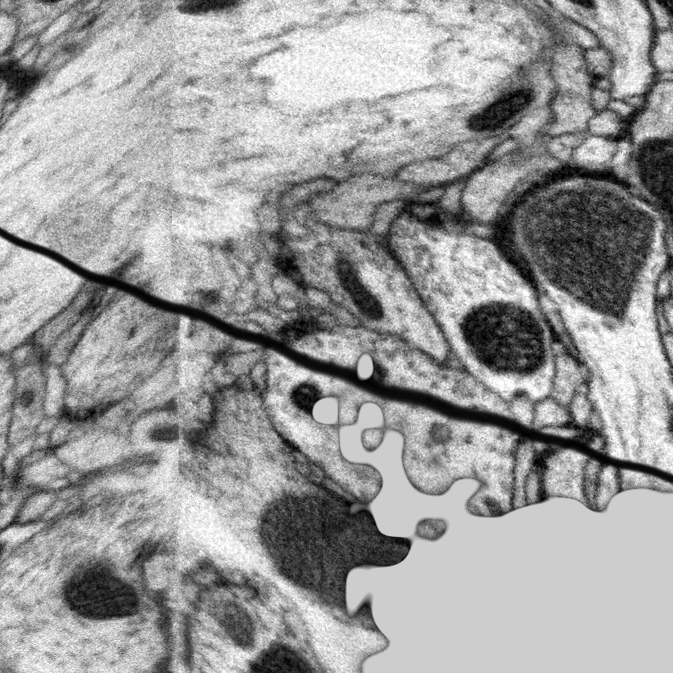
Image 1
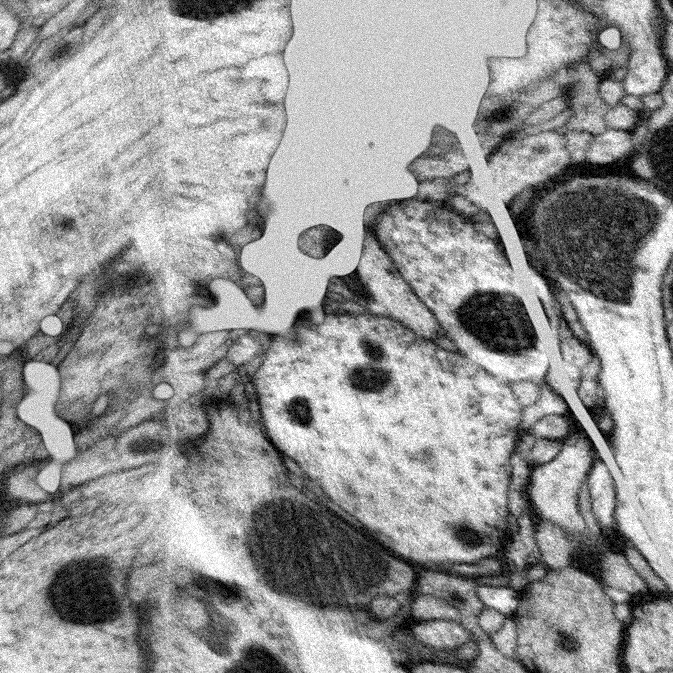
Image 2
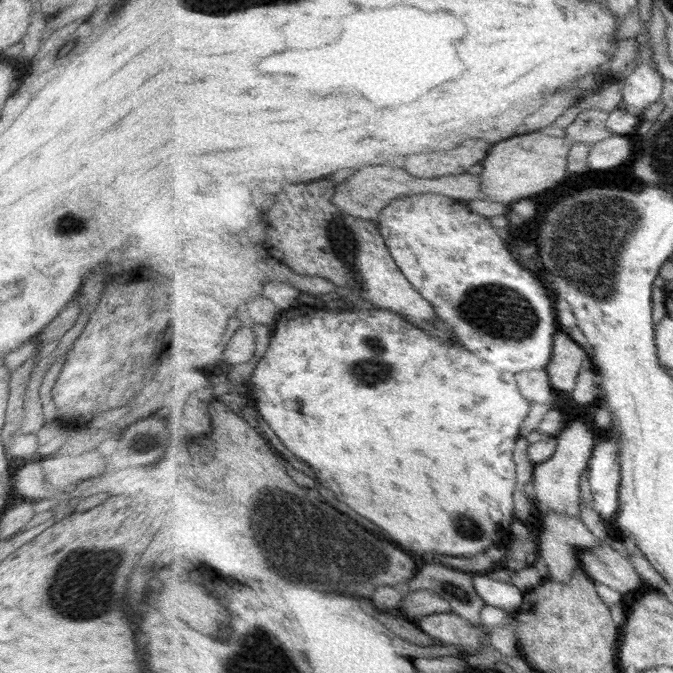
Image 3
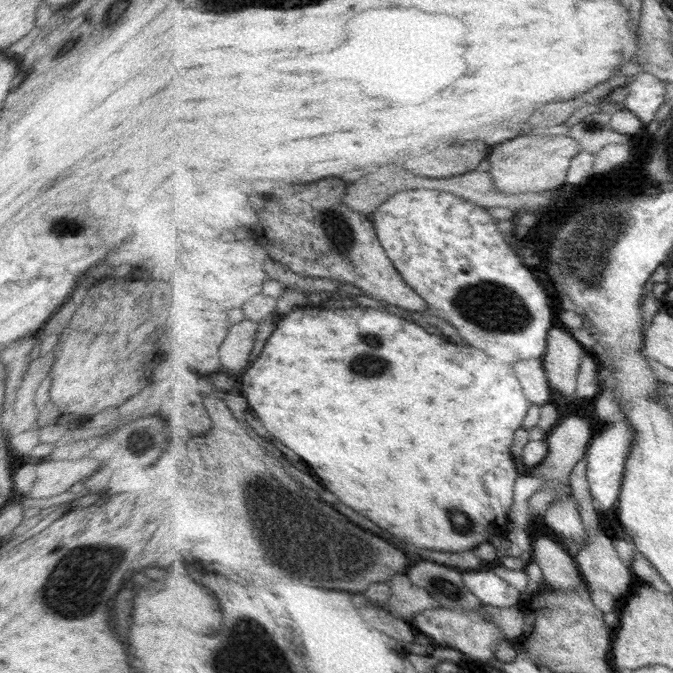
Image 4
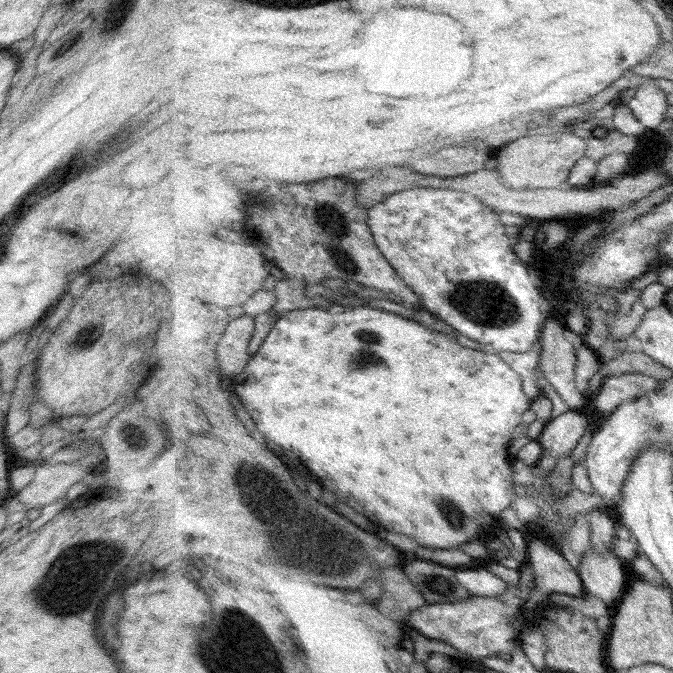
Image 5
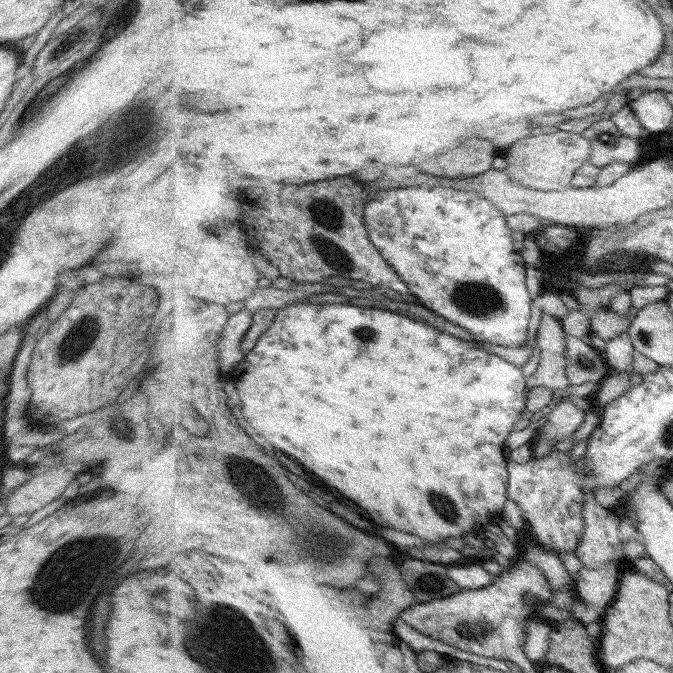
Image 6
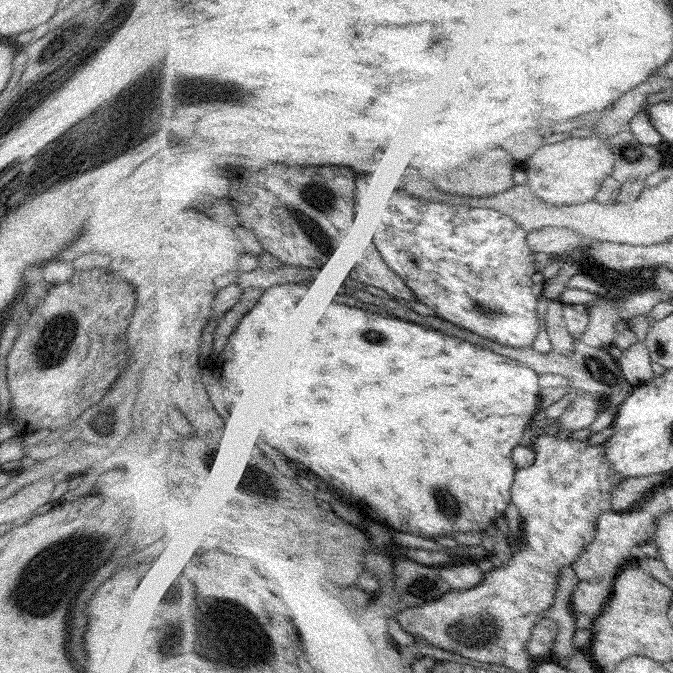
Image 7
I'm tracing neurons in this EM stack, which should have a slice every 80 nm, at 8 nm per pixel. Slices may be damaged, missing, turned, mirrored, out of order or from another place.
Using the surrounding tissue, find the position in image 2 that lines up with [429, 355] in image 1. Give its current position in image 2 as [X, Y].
[430, 342]

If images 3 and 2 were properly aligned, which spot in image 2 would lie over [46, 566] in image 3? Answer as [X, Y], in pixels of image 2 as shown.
[40, 569]

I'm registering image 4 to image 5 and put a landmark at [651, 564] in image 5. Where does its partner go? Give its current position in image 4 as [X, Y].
[651, 564]

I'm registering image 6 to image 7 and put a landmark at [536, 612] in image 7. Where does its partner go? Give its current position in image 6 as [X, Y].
[534, 609]

